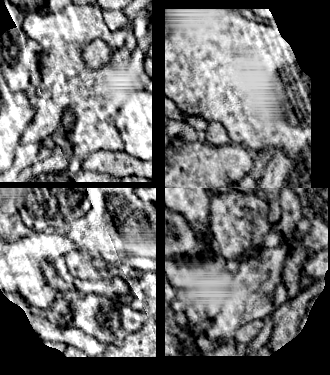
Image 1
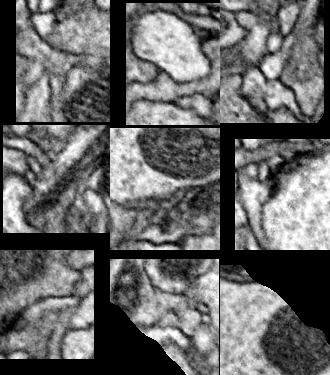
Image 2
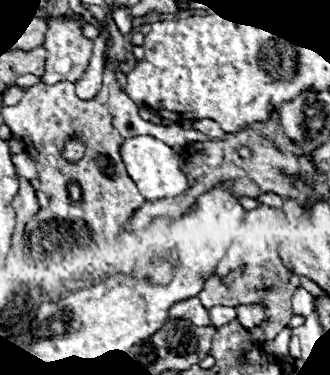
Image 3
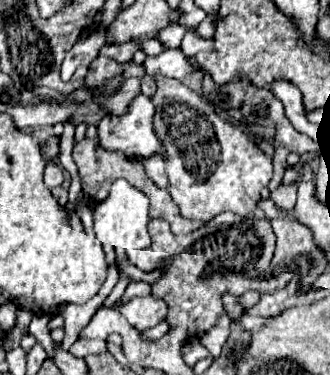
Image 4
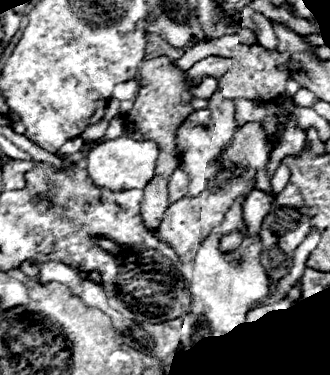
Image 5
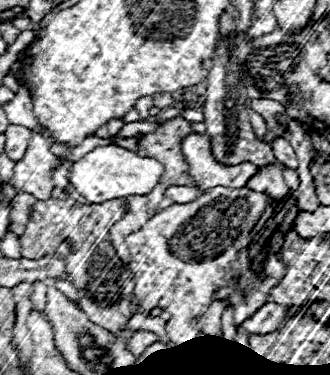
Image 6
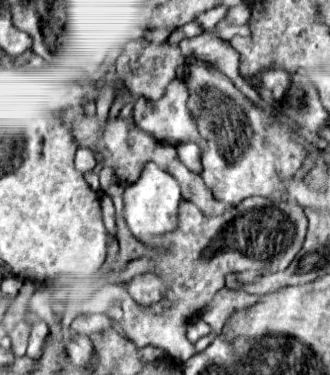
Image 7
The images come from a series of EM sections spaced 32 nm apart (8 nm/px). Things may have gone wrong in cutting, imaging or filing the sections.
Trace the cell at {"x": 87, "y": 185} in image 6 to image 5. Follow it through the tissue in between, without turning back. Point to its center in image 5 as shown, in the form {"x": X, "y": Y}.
{"x": 121, "y": 164}

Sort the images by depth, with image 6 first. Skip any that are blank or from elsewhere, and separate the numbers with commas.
6, 2, 4, 7, 1, 5, 3

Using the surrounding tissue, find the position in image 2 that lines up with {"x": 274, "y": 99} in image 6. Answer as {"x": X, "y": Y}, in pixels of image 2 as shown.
{"x": 104, "y": 203}

